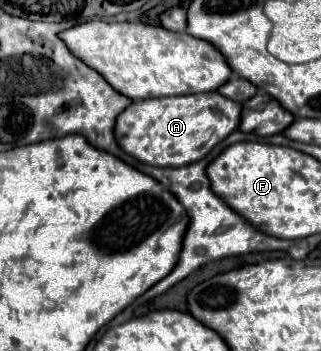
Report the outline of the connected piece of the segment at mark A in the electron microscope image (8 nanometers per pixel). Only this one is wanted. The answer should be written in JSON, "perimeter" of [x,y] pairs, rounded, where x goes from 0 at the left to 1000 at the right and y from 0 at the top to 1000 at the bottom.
{"perimeter":[[[636,262],[592,274],[455,279],[411,291],[361,342],[368,410],[474,473],[579,473],[629,456],[679,405],[692,405],[748,353],[754,296],[685,274],[685,262]]]}

